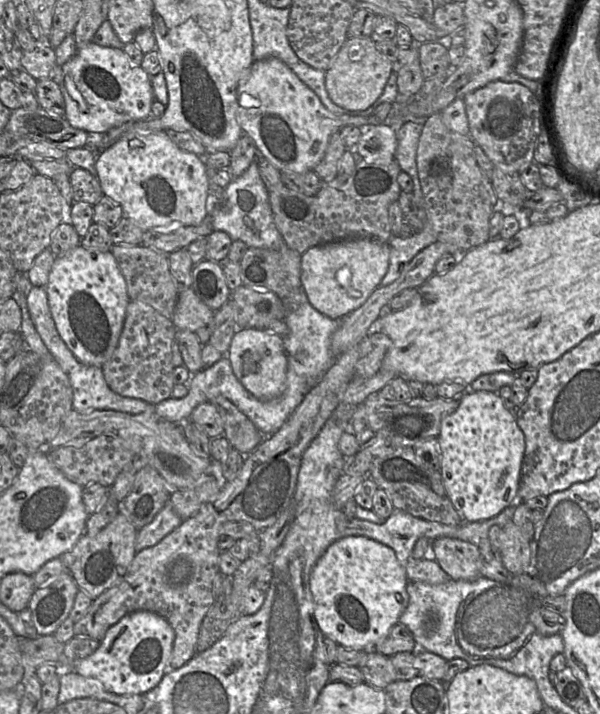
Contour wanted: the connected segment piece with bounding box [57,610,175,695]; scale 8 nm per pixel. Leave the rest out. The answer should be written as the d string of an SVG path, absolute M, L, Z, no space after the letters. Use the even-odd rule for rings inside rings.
M135 611L122 617L116 624L112 625L105 633L99 647L90 656L75 662L65 659L64 653L57 665L63 672L75 671L76 673L100 681L103 687L118 695L136 695L145 693L154 688L169 670L175 633L166 619L149 611Z

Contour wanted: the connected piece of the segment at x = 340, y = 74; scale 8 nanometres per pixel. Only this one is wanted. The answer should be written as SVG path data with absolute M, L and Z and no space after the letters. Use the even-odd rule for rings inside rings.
M373 37L348 38L331 66L325 70L326 90L340 107L365 110L381 96L391 73L392 62L379 50Z

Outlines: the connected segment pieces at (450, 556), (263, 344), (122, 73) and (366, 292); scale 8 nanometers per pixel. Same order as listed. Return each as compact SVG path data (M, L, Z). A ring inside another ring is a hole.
M452 537L431 541L436 562L453 580L474 580L480 575L483 561L477 543Z
M258 328L238 329L227 352L234 375L254 397L269 401L286 388L288 357L283 338L273 331Z
M91 42L77 50L65 64L56 64L53 79L62 91L65 119L77 129L88 133L105 133L126 122L152 117L151 105L155 100L151 76L134 64L122 48L99 46Z
M350 237L313 246L302 254L302 288L317 311L340 320L359 308L380 286L389 259L389 244L371 237Z

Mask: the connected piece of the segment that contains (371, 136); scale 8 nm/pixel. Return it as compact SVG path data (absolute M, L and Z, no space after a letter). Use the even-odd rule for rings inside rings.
M377 124L363 128L356 151L367 163L388 164L395 160L398 139L397 131L391 124Z

